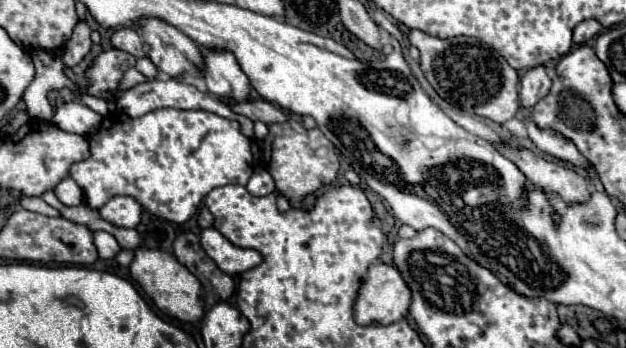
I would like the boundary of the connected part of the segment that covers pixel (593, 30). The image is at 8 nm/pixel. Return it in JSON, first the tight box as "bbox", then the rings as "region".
{"bbox":[573,19,603,45],"region":[[[595,19],[583,21],[583,23],[579,23],[579,25],[573,29],[573,43],[575,43],[575,45],[583,45],[583,43],[591,41],[593,37],[597,37],[601,31],[603,31],[603,27],[601,27]]]}

